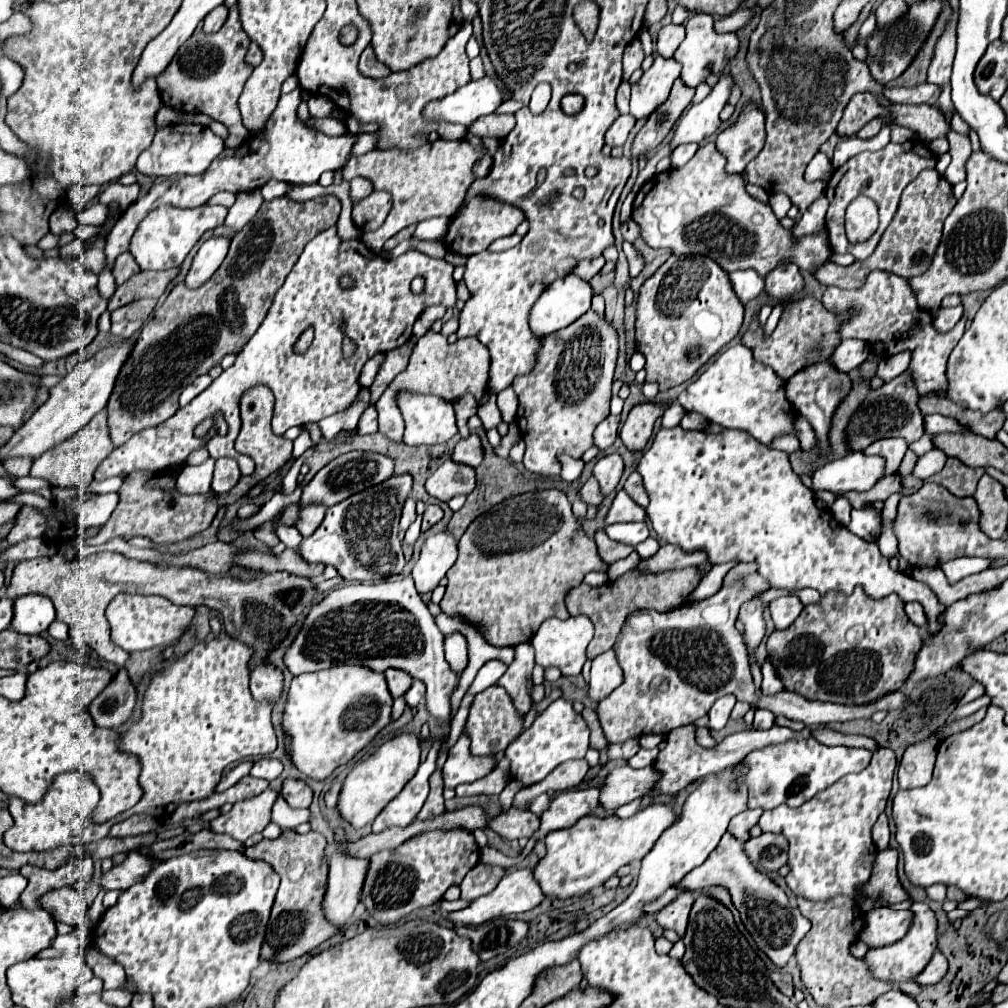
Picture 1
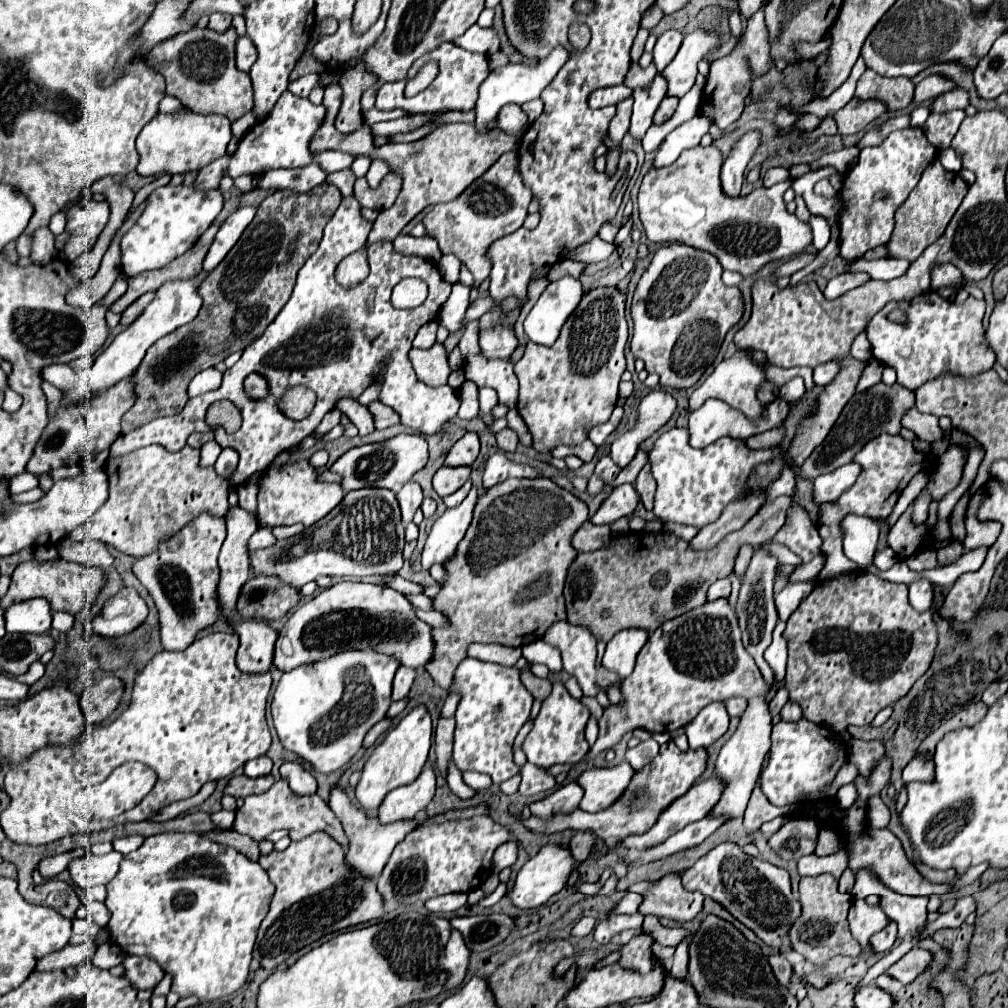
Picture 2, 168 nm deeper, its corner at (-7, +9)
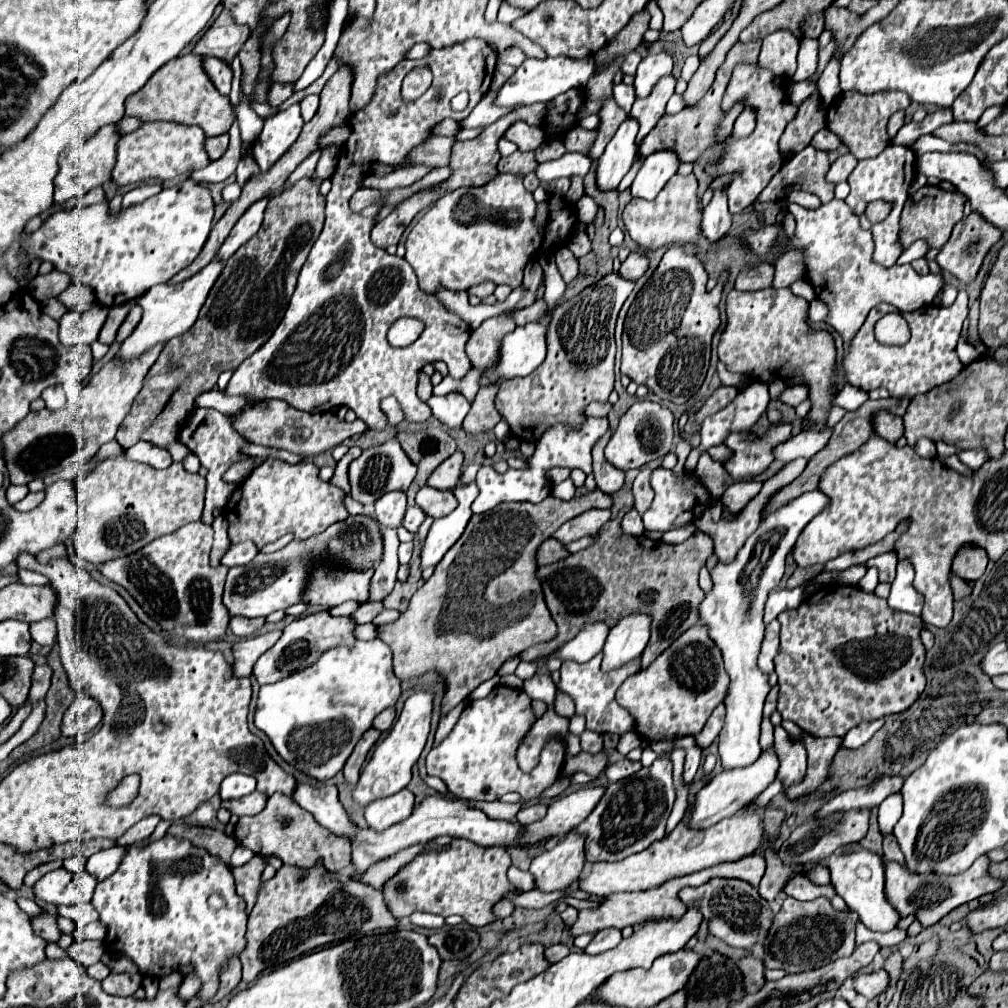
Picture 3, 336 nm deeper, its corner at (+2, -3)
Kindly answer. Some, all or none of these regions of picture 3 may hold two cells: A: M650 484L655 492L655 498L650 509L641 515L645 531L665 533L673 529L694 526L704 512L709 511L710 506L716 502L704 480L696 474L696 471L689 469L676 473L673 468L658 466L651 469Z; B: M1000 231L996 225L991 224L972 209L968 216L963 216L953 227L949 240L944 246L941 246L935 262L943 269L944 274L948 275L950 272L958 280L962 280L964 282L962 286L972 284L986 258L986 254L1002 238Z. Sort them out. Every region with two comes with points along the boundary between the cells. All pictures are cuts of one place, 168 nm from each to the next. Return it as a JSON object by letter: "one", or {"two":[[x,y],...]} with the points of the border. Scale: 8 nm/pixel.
{"A":"one","B":"one"}

